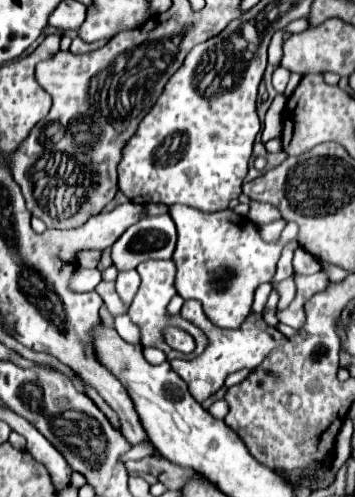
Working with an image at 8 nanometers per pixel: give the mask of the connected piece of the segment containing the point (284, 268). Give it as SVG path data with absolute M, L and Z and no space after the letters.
M285 248L281 258L279 258L279 264L277 264L277 272L273 276L273 282L271 284L277 284L277 282L283 282L287 276L293 274L293 268L291 268L291 260L293 260L293 252L295 248Z

